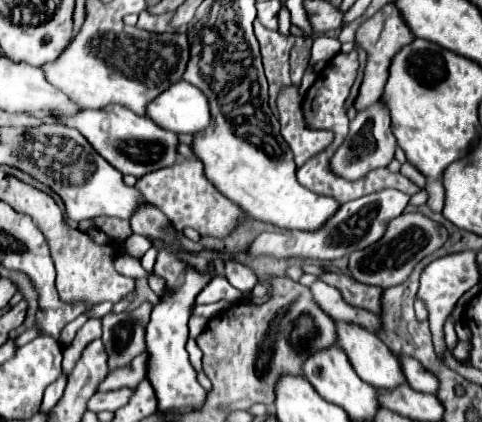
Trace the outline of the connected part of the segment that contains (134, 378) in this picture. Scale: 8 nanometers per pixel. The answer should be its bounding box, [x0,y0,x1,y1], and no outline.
[98,353,148,391]

